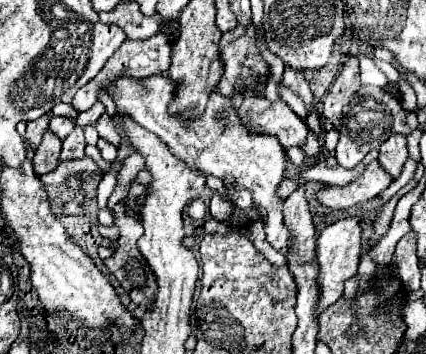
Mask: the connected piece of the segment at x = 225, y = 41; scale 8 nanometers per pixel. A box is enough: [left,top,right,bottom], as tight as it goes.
[218,24,266,98]

